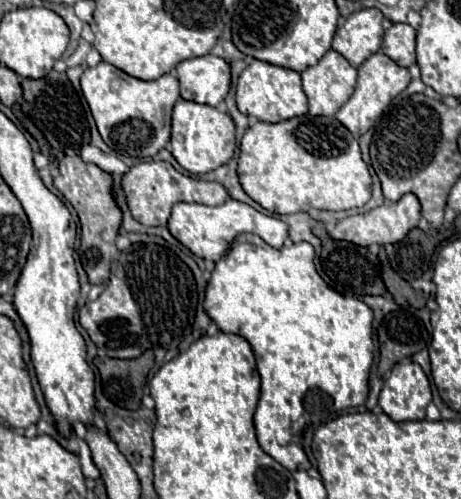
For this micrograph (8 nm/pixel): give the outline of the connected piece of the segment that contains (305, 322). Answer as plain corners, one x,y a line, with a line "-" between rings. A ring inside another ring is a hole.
257,234
237,236
233,246
215,262
205,288
203,308
221,332
235,332
253,348
261,374
261,396
253,416
259,446
291,472
299,468
309,470
311,464
303,452
301,432
309,422
311,410
337,410
335,406
345,410
349,406
361,406
367,400
367,378
373,364
371,308
358,297
335,292
323,282
313,266
313,248
309,242
285,244
277,250

